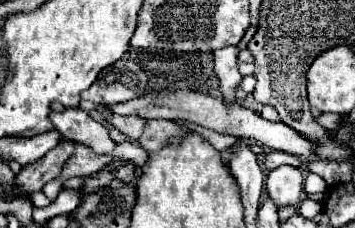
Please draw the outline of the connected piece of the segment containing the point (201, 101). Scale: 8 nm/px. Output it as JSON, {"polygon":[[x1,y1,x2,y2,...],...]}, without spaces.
{"polygon":[[162,90,160,94,146,94,142,98,134,98,130,102,120,102,120,104,108,104,106,106,112,114,118,116,140,116,140,118,184,118,190,120,194,124,200,124,204,128,210,128,214,132,222,132,222,134,232,134,232,136,242,136,242,138,250,138,252,142,264,144,270,150,280,150,304,160,318,160,314,156,314,146,312,142,308,142,304,136,296,134,296,130,292,130,290,126,284,126,282,122,268,122,264,120,260,114,242,108,240,104,232,104,226,106,222,98,214,98,210,94,200,94,200,92,192,92,192,90,176,90,176,92,168,92]]}

